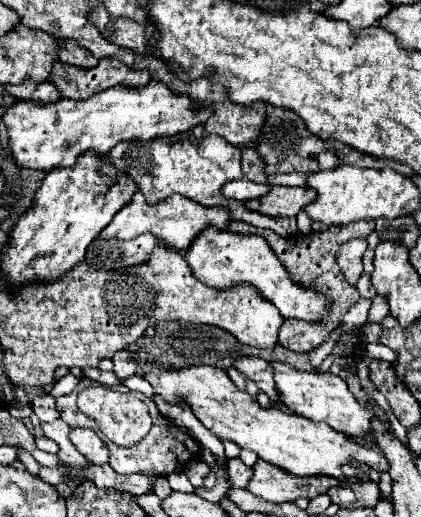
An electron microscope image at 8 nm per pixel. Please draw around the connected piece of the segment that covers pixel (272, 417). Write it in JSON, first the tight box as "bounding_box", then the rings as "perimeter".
{"bounding_box":[145,366,389,482],"perimeter":[[[193,366],[193,368],[153,368],[145,376],[155,392],[169,400],[169,404],[189,404],[197,420],[211,430],[217,438],[229,438],[237,446],[257,452],[261,460],[267,460],[269,464],[275,464],[291,474],[297,476],[311,476],[311,474],[327,474],[335,476],[341,482],[345,480],[341,472],[341,464],[347,464],[351,458],[357,462],[363,462],[367,466],[373,466],[375,470],[383,472],[389,468],[385,456],[377,450],[357,446],[355,442],[341,436],[341,432],[333,432],[327,424],[317,424],[311,420],[305,420],[297,414],[287,414],[279,408],[261,408],[255,398],[251,398],[247,392],[239,390],[233,380],[227,376],[225,370],[213,368],[213,366]]]}

